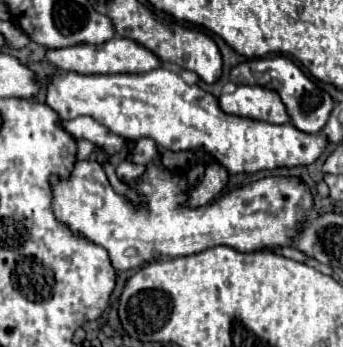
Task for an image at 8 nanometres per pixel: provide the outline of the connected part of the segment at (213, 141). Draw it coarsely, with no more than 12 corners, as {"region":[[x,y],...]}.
{"region":[[167,67],[49,77],[47,105],[229,173],[313,163],[323,135],[227,115]]}

